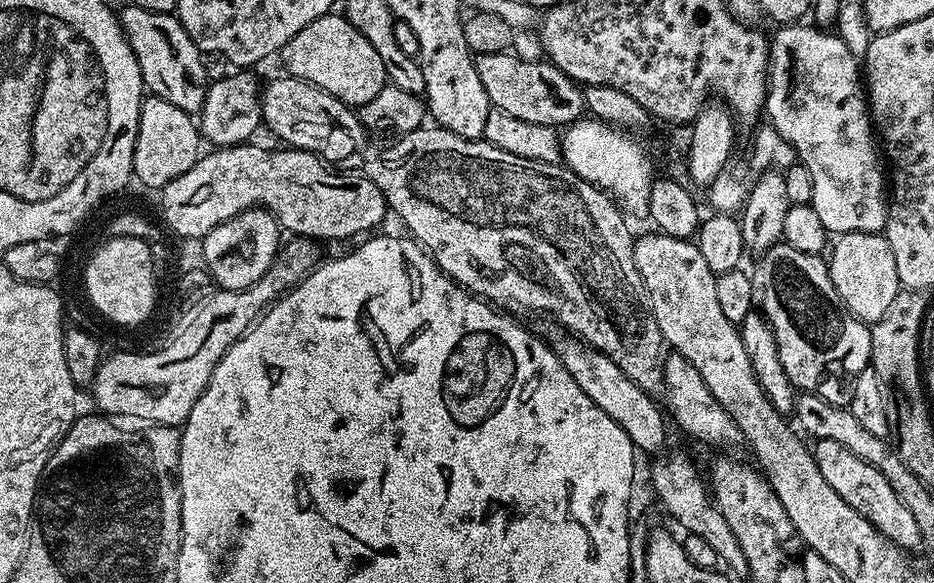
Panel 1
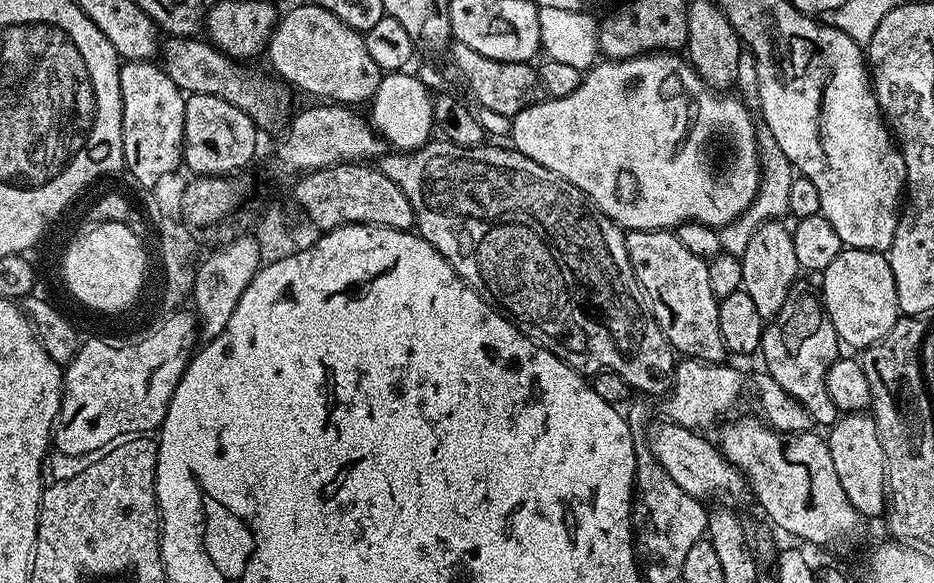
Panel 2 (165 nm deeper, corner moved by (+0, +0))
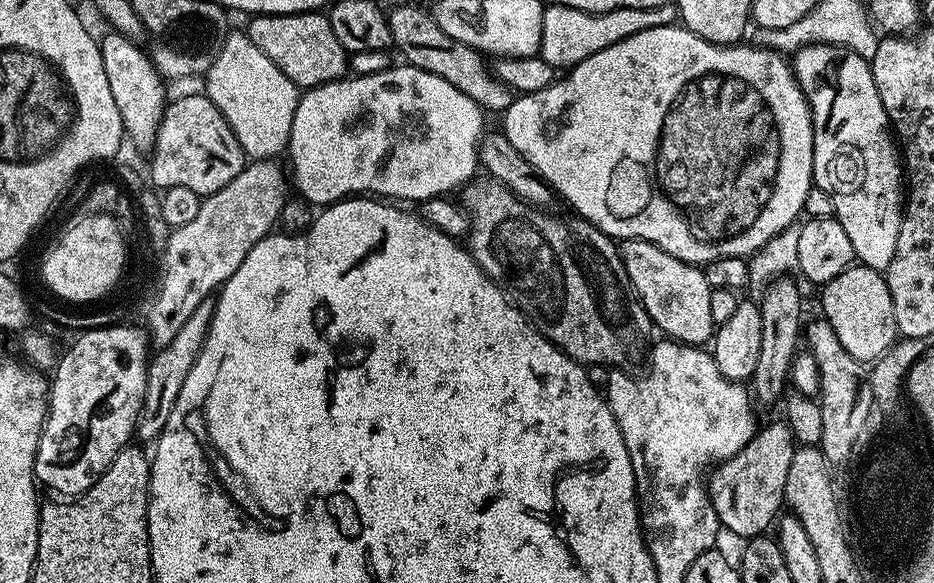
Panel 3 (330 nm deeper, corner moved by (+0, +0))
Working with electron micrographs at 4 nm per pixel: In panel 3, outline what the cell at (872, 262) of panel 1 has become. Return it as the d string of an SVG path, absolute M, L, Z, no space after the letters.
M862 263L849 266L819 289L820 308L823 319L834 326L838 342L854 354L861 362L875 362L898 339L894 302L890 298L888 281L875 268L867 268Z

